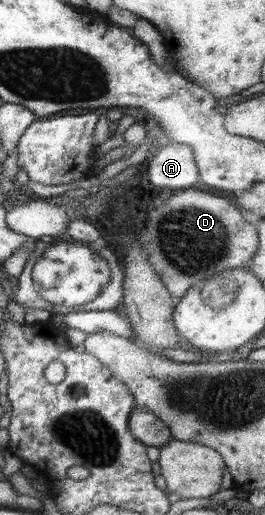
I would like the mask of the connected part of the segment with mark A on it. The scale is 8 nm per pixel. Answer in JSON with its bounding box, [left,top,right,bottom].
[148,142,199,191]

